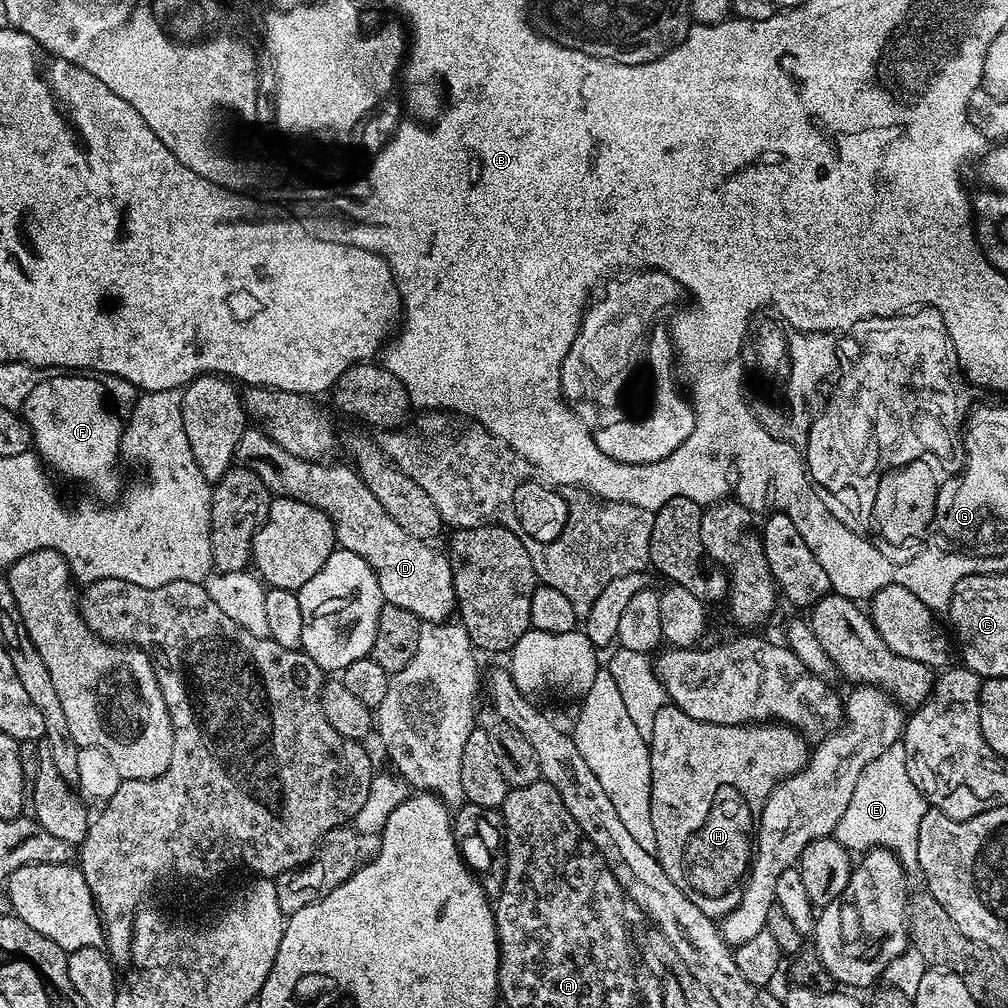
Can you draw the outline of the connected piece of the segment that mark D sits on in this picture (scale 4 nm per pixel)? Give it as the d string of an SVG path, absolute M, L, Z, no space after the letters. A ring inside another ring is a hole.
M256 426L245 427L236 447L235 463L258 474L273 497L289 496L325 512L336 531L337 545L358 554L358 558L372 567L387 603L410 610L410 614L422 622L447 621L453 615L456 595L447 555L441 549L439 552L432 548L436 546L429 541L406 534L406 530L382 510L382 502L370 494L355 467L295 457Z

